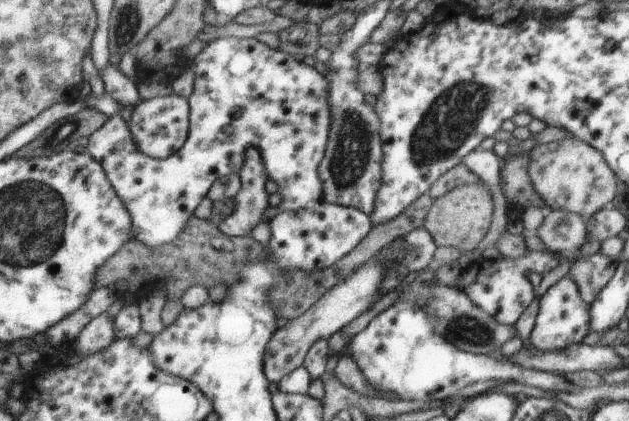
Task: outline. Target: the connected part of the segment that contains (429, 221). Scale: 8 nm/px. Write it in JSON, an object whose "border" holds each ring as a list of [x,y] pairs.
{"border":[[[483,182],[457,186],[445,195],[438,197],[425,216],[423,227],[434,239],[436,247],[452,245],[462,253],[477,249],[491,225],[493,204],[489,189]]]}

